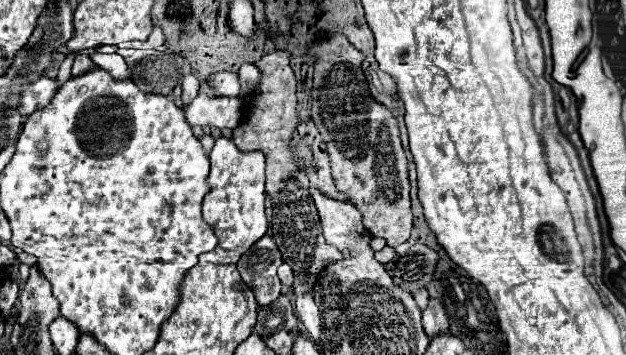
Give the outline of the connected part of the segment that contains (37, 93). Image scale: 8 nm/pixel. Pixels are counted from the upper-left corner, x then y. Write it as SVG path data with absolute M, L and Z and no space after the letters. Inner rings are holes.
M39 77L37 81L33 81L31 85L27 85L23 89L23 97L19 101L19 113L23 117L31 115L37 109L47 107L47 103L51 103L53 95L57 91L57 81L49 79L49 77Z

